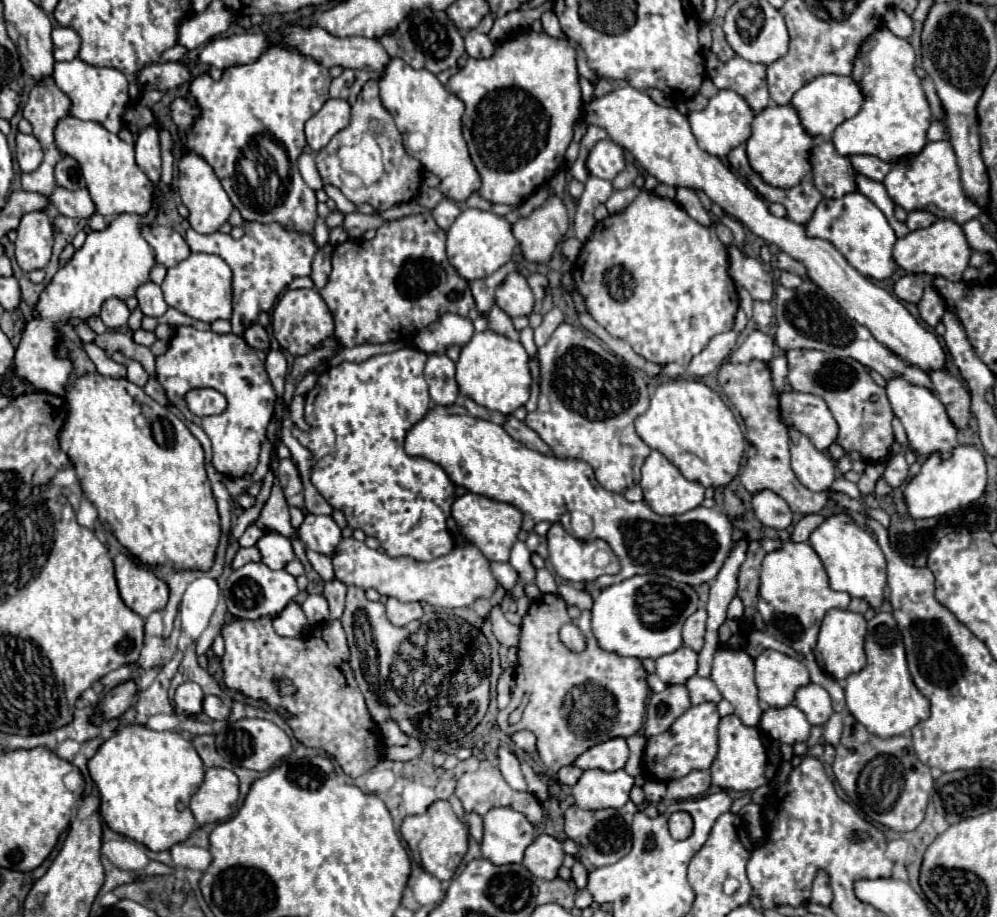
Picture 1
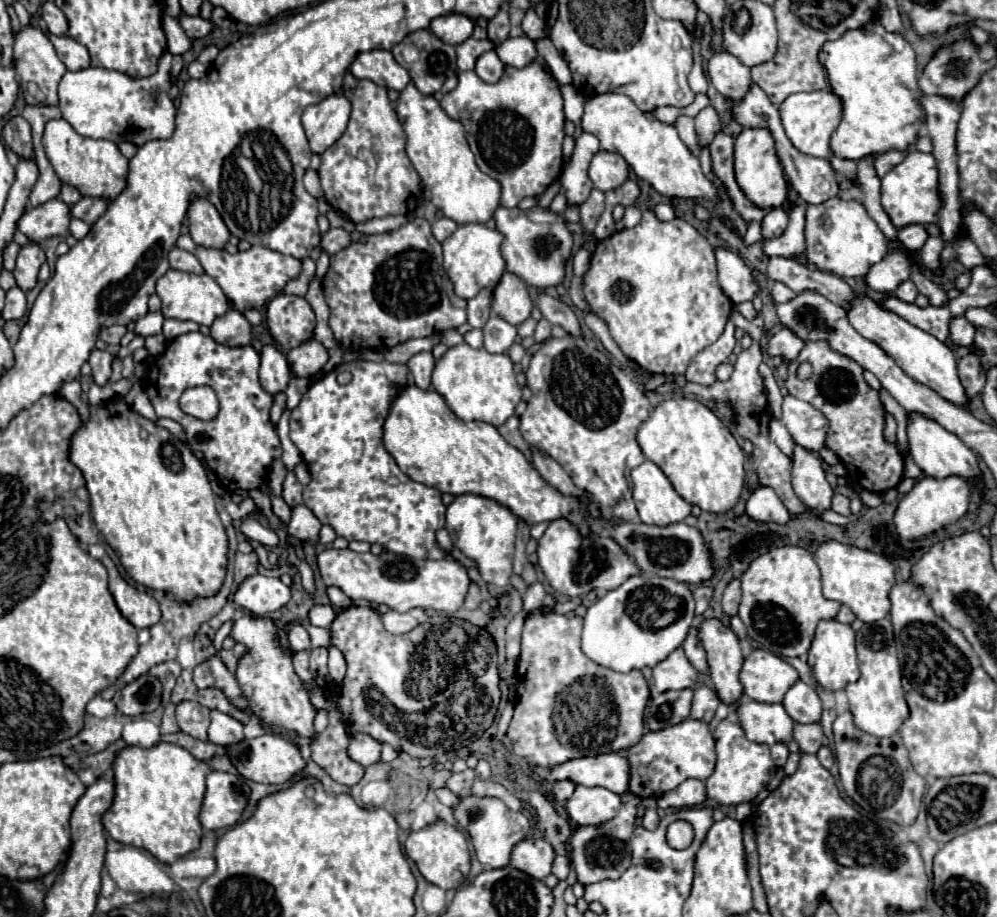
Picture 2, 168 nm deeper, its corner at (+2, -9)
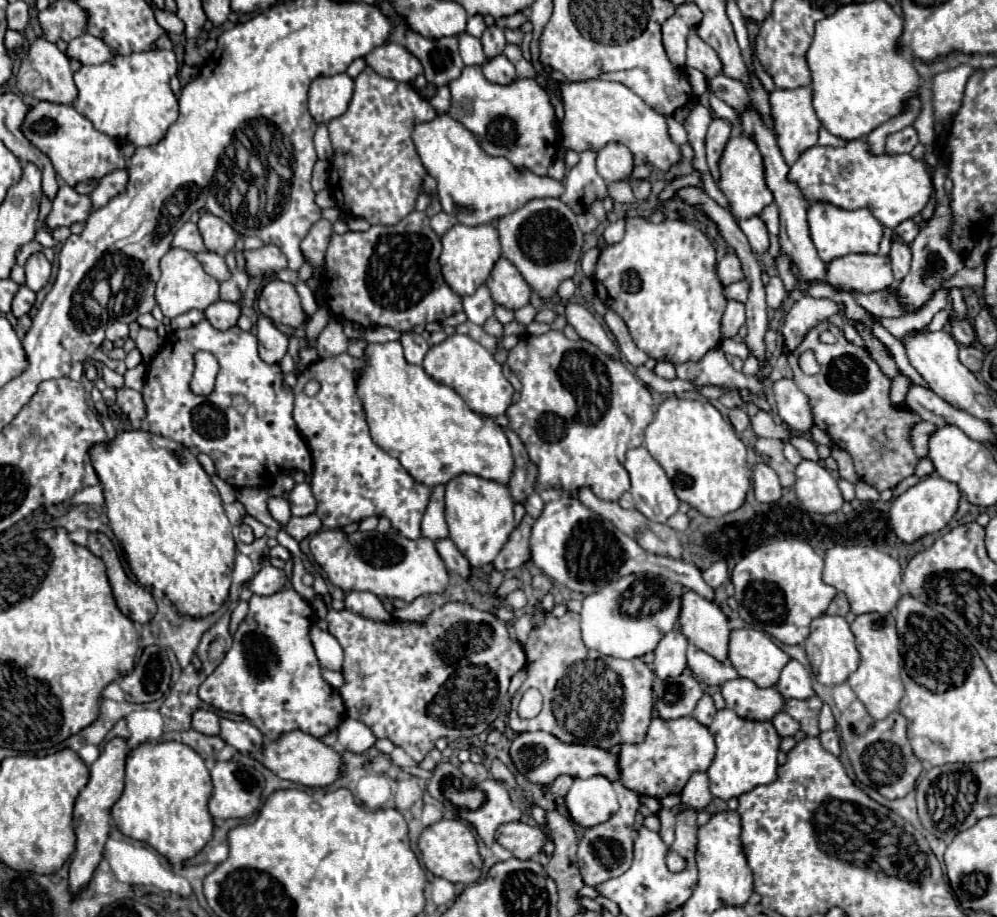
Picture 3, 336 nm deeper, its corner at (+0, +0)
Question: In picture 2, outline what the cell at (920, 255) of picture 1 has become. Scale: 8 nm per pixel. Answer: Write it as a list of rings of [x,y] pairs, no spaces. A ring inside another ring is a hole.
[[[893,250],[879,264],[873,264],[869,268],[869,272],[865,274],[867,286],[877,292],[893,292],[903,280],[909,278],[913,260],[919,262],[919,256],[915,254],[915,258],[911,258],[903,250]]]

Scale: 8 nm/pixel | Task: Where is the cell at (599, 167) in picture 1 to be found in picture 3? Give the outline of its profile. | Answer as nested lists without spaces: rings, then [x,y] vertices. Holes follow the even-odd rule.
[[[607,143],[597,153],[597,173],[607,181],[623,181],[633,169],[633,155],[621,143]]]

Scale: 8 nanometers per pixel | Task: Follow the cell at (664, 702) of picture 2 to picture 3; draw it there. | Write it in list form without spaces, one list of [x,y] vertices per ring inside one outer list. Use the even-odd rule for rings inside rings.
[[[681,673],[677,679],[655,681],[655,709],[663,719],[679,719],[693,713],[697,701],[703,695],[699,681],[689,675]]]

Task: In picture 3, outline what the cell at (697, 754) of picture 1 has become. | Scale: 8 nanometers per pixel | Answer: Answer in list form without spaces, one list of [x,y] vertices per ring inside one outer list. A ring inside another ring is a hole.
[[[655,717],[641,743],[625,743],[619,753],[619,781],[637,791],[639,795],[651,795],[663,799],[671,793],[681,793],[689,775],[695,771],[707,771],[715,755],[715,739],[705,725],[693,717],[685,719],[661,719]]]

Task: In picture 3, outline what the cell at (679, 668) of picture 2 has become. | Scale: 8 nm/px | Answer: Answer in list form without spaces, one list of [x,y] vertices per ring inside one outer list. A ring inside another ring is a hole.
[[[679,627],[669,631],[655,649],[653,671],[657,677],[677,677],[687,667],[687,639]]]

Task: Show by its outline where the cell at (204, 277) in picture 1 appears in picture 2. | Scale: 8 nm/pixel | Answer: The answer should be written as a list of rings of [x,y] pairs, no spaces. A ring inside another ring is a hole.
[[[169,268],[159,280],[157,280],[157,296],[161,298],[161,314],[165,318],[175,318],[175,320],[191,320],[197,324],[205,324],[211,326],[215,318],[223,316],[229,306],[227,306],[227,298],[223,294],[223,290],[219,288],[219,284],[203,274],[189,274],[189,272],[181,272],[181,270],[173,270]]]

